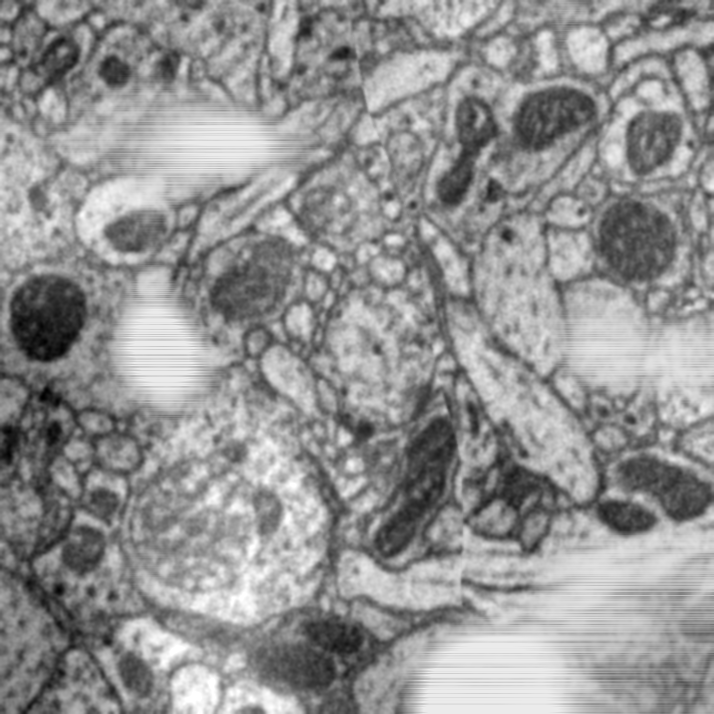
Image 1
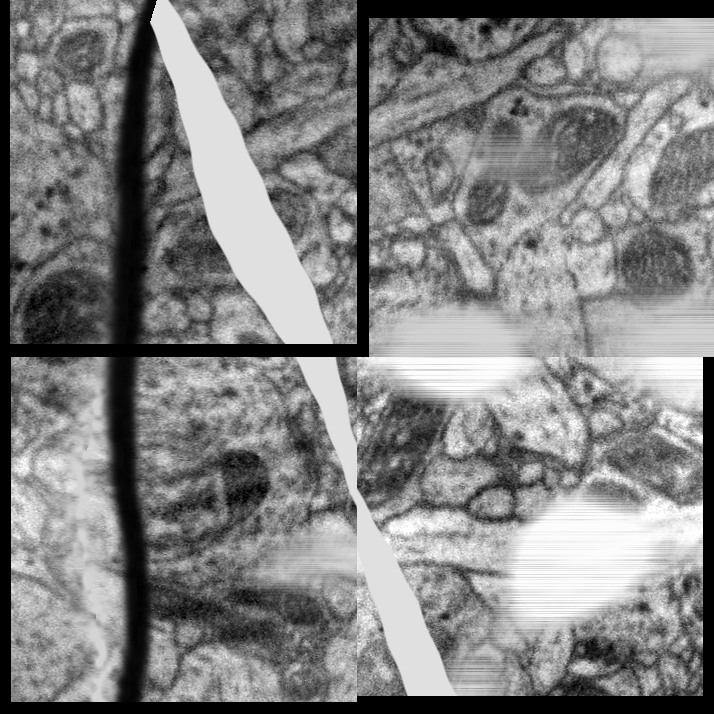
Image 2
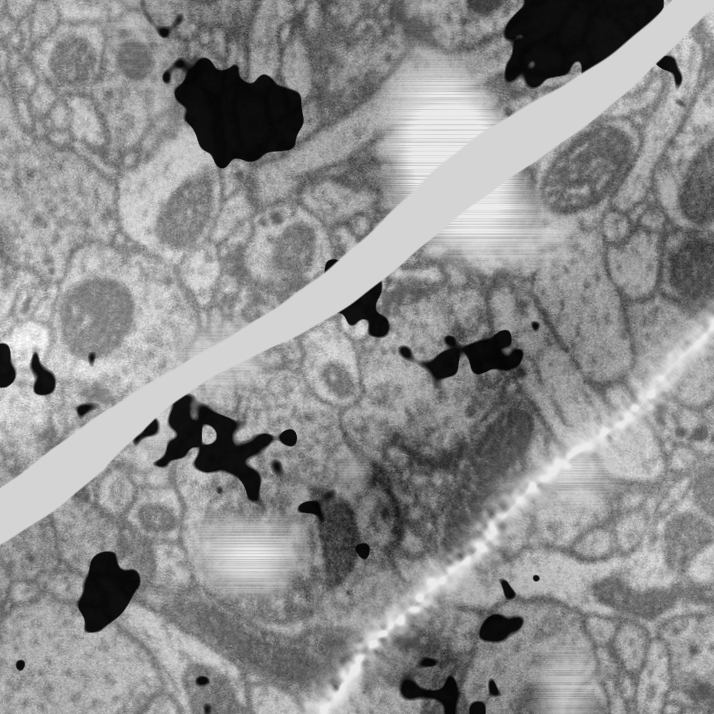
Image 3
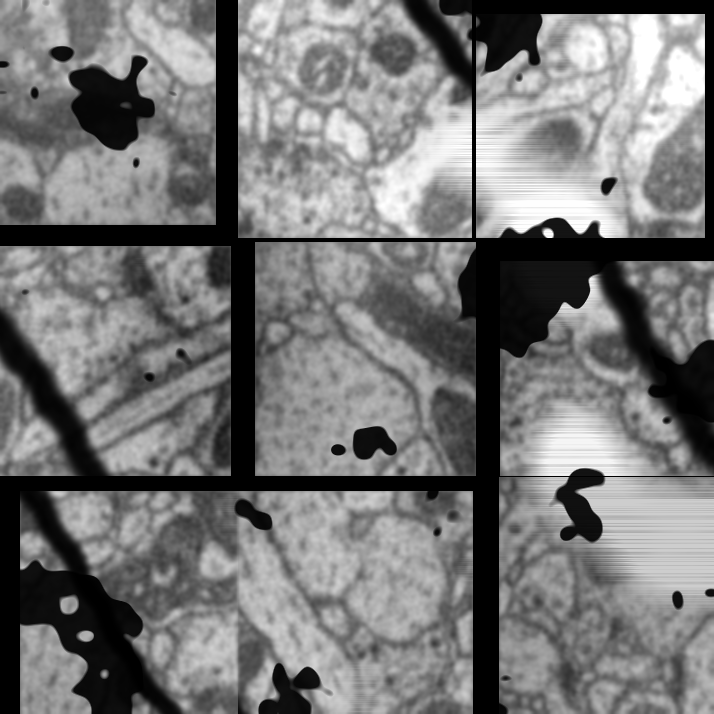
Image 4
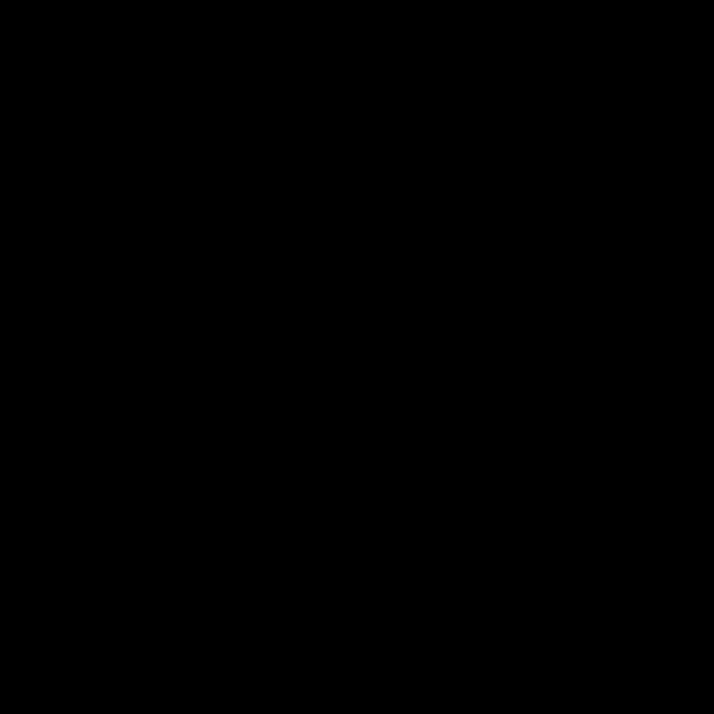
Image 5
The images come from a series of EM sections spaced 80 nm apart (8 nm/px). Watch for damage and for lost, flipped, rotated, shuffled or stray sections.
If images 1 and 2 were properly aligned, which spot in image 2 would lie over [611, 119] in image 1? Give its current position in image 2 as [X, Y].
[642, 140]

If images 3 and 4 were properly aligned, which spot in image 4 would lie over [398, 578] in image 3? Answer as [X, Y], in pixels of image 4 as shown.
[146, 45]

